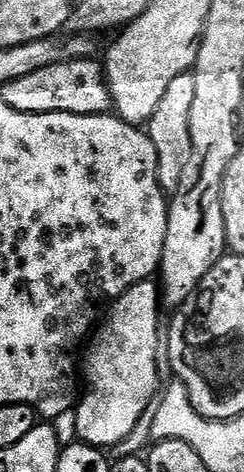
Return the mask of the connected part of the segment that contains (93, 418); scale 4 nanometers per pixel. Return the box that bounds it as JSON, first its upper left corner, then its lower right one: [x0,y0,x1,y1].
[75,280,162,450]

